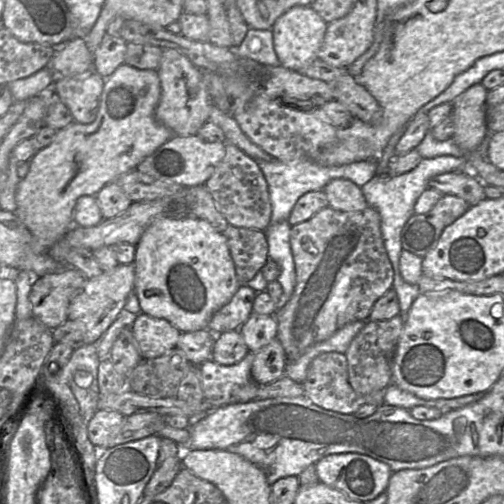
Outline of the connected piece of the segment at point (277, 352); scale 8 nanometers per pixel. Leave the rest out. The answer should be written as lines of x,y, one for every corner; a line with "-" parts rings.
278,338
255,353
251,375
259,385
268,385
285,375
287,357

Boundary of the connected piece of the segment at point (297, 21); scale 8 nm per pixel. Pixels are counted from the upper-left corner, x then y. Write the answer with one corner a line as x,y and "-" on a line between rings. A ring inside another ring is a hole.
294,6
281,15
273,24
273,45
281,66
301,71
318,58
327,23
311,6

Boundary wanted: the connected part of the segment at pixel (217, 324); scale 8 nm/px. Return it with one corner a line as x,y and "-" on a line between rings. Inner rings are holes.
241,284
232,299
210,319
207,330
213,334
239,330
253,314
253,302
258,292

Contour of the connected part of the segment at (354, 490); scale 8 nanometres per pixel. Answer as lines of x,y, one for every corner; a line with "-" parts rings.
359,453
328,455
315,466
319,482
344,492
350,499
364,503
377,498
387,490
393,473
386,463

